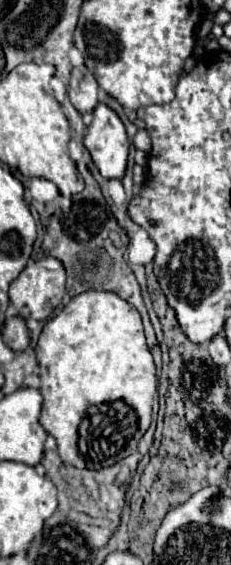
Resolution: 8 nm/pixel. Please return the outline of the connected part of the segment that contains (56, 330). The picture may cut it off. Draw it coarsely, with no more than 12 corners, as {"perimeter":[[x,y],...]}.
{"perimeter":[[74,296],[36,346],[40,424],[82,468],[86,406],[126,398],[150,428],[158,386],[138,310]]}

